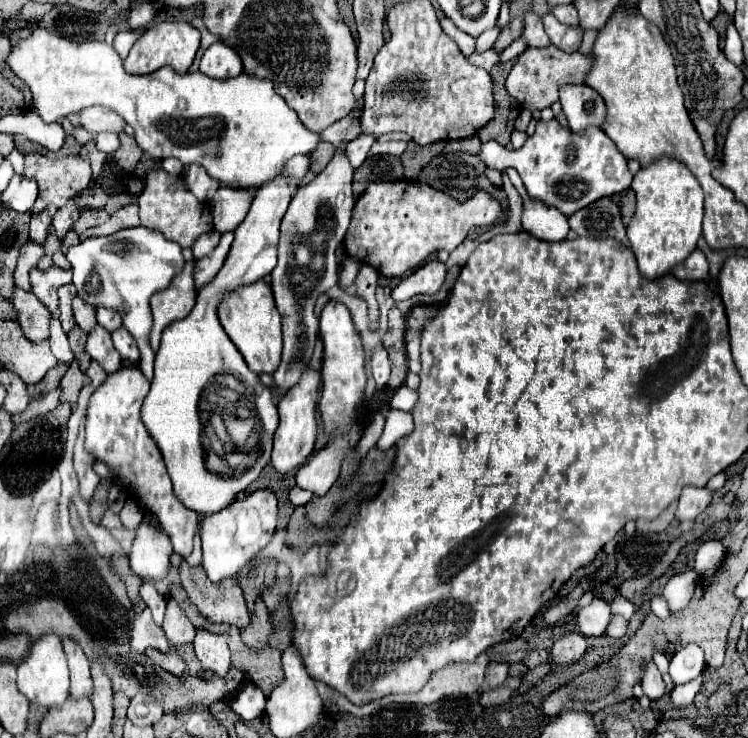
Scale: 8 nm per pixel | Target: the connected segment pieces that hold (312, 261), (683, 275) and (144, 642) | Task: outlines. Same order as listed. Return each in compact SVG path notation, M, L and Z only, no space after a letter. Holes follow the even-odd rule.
M336 153L328 167L318 173L308 185L302 185L294 201L290 203L282 227L280 227L280 245L278 245L278 265L272 271L272 291L282 315L282 331L284 331L284 353L282 363L274 373L274 383L280 387L280 395L284 395L290 387L294 387L306 369L316 339L318 339L318 319L314 315L314 303L320 293L326 293L330 287L338 283L338 263L336 263L336 247L342 243L346 229L350 225L352 209L354 209L354 195L352 195L352 173L348 159L344 153ZM312 233L334 233L322 251L316 253L316 245L310 245ZM316 255L324 265L318 269Z
M694 249L690 257L672 273L678 279L690 279L690 281L704 281L708 277L708 261L706 255L700 249Z
M144 609L140 615L134 615L134 619L132 619L130 651L142 655L148 647L154 647L154 649L166 653L170 643L168 643L164 631L152 621L150 609Z

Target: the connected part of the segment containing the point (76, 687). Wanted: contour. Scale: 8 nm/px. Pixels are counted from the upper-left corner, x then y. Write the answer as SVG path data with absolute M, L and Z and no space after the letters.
M64 639L64 651L68 657L68 667L70 667L70 695L74 699L80 699L84 695L92 695L90 661L84 655L82 647L72 639Z

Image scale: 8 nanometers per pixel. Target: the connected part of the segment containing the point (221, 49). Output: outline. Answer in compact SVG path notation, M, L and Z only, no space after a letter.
M216 41L202 55L200 71L214 79L238 77L242 73L242 59L224 41Z

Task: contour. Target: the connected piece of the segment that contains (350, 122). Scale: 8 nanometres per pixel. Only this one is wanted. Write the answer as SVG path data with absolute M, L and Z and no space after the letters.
M354 111L354 117L344 117L342 121L330 125L328 129L324 129L320 133L320 139L332 143L336 147L336 151L338 149L344 151L346 145L350 141L354 141L362 133L362 129L360 129L360 115L362 115L360 111Z

